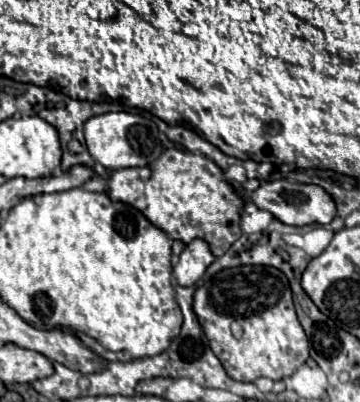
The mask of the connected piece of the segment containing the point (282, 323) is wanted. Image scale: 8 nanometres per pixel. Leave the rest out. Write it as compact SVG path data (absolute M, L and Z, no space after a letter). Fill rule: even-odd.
M263 265L223 269L211 279L207 279L203 285L199 285L193 299L195 299L193 309L199 317L199 323L209 339L213 353L223 363L227 375L233 377L235 381L253 383L259 377L269 377L273 381L279 381L291 377L309 359L309 341L303 339L307 335L295 315L289 281L279 269L263 267Z

